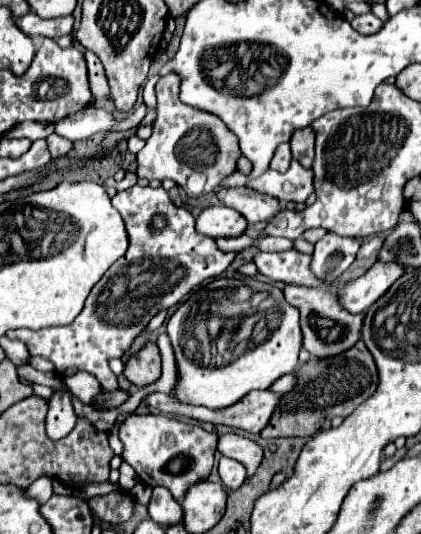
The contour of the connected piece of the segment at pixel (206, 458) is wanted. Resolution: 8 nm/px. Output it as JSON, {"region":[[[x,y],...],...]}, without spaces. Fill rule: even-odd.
{"region":[[[131,413],[119,423],[119,439],[123,443],[123,461],[135,469],[139,481],[169,489],[175,501],[183,501],[189,487],[207,479],[213,471],[217,433],[209,433],[199,425],[189,425],[169,415]]]}

